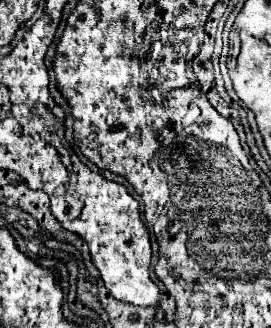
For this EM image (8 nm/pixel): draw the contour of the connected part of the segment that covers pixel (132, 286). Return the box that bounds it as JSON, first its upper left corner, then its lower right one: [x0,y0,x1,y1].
[62,172,160,306]

